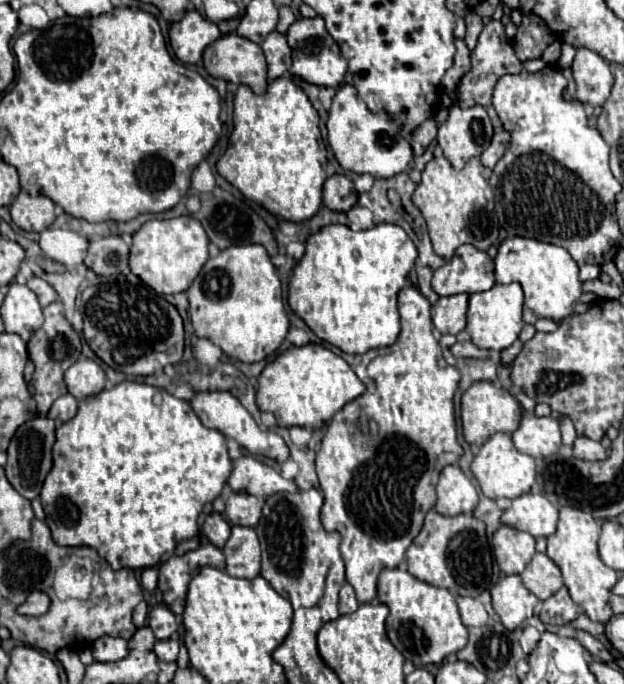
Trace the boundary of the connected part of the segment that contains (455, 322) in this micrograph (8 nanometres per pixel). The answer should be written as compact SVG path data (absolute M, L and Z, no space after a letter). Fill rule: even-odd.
M467 294L439 298L439 302L433 306L433 326L441 334L459 334L465 328L467 300Z

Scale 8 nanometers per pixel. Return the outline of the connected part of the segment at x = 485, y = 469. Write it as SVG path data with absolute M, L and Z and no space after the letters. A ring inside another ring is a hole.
M497 432L481 446L479 454L475 456L475 460L471 464L471 472L487 498L491 498L491 500L515 498L515 496L521 496L531 490L531 486L535 482L535 460L529 454L523 454L513 446L511 434Z

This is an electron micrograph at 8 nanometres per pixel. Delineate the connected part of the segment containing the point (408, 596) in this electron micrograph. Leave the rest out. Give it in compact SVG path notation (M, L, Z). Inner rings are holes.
M385 568L379 574L377 598L389 608L385 626L391 644L417 668L427 664L439 664L447 654L457 652L467 644L467 628L461 622L455 598L449 590L421 582L407 570Z

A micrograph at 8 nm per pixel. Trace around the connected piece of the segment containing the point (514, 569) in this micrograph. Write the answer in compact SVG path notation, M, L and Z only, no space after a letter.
M501 526L493 534L493 552L501 572L521 574L535 554L535 538L511 526Z

